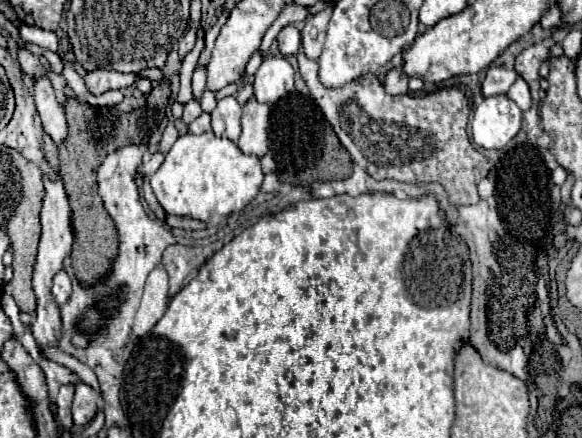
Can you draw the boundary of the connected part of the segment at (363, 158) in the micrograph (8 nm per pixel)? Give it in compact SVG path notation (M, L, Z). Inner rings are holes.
M303 49L297 53L299 61L299 73L305 79L311 97L317 101L321 111L325 113L325 119L331 123L333 131L337 133L341 145L347 149L351 159L361 165L373 179L383 181L383 179L395 179L403 183L431 183L437 181L445 187L449 203L453 207L465 207L465 205L477 205L479 203L479 193L477 185L481 179L487 177L489 171L489 161L483 153L479 153L467 137L467 117L469 117L469 107L467 99L459 89L441 89L431 95L397 95L391 97L383 91L383 85L375 75L365 75L357 81L351 81L343 87L329 89L323 87L319 81L319 63L315 59L309 59Z

